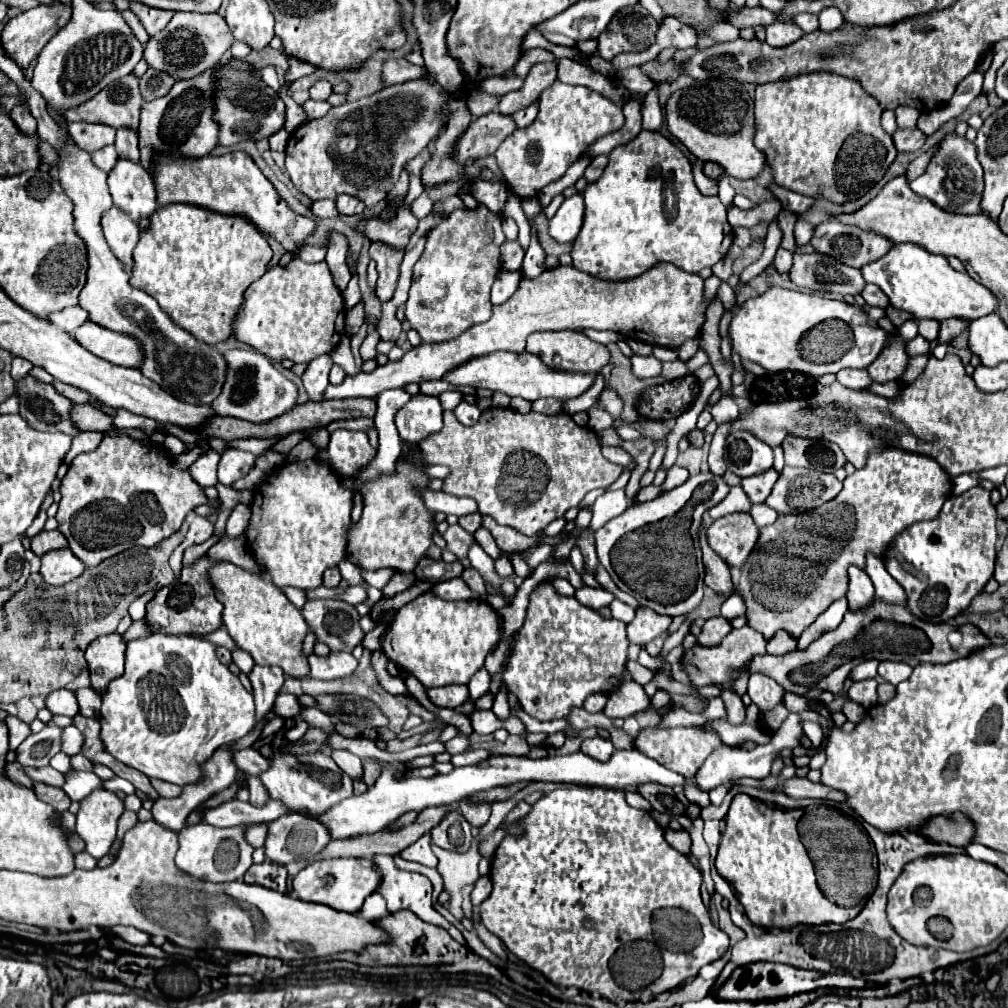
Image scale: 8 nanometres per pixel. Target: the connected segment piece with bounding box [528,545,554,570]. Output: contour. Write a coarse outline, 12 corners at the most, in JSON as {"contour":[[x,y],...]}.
{"contour":[[542,545],[532,554],[528,565],[533,570],[550,560],[554,546]]}

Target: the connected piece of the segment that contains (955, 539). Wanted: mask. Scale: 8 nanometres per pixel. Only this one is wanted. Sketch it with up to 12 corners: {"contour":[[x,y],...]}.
{"contour":[[990,492],[950,496],[884,556],[908,610],[964,612],[994,574]]}

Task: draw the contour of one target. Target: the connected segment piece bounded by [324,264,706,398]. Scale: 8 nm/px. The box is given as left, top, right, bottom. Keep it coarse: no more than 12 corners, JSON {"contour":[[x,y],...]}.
{"contour":[[556,266],[490,320],[346,376],[324,398],[440,380],[540,330],[612,330],[678,350],[704,324],[704,280]]}

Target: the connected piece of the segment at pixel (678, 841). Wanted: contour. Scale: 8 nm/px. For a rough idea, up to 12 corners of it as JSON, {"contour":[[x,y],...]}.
{"contour":[[664,828],[666,842],[690,854],[692,838],[686,830]]}

